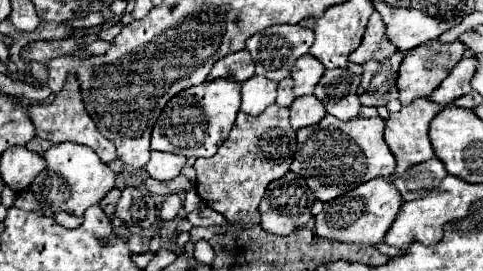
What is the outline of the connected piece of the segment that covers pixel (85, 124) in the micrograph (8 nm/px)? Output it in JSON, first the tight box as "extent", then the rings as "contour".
{"extent":[25,78,117,164],"contour":[[[69,78],[69,82],[63,86],[61,94],[55,96],[55,100],[47,106],[43,104],[29,104],[25,106],[25,114],[31,118],[31,122],[35,124],[37,136],[51,140],[53,144],[57,142],[77,142],[77,144],[85,144],[89,146],[93,152],[97,152],[97,156],[101,158],[101,162],[109,164],[117,158],[115,154],[115,146],[113,142],[109,142],[95,126],[95,122],[89,118],[85,106],[83,106],[83,98],[81,98],[81,88],[77,78]]]}

